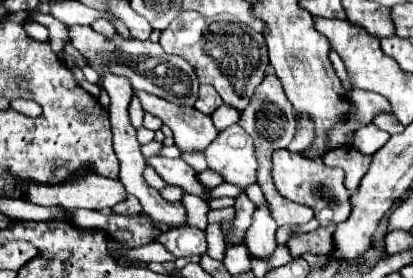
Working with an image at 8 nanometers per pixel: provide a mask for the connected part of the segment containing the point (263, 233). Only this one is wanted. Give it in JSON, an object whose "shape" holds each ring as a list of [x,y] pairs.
{"shape":[[[263,203],[261,207],[255,207],[253,223],[245,235],[245,245],[249,253],[255,257],[269,257],[277,247],[275,231],[277,231],[277,225],[275,225],[275,219],[271,217],[269,205]]]}

